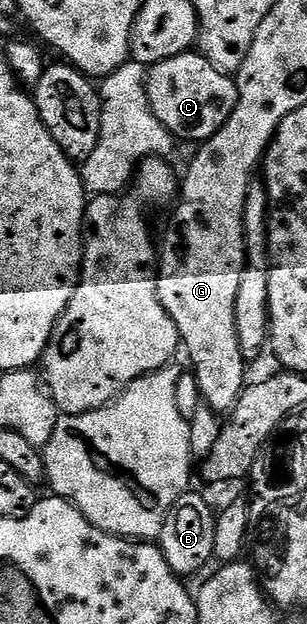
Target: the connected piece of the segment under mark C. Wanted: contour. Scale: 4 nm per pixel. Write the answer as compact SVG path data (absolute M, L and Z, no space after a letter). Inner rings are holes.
M196 50L184 51L179 57L167 57L152 64L146 77L146 95L155 117L178 140L190 139L193 145L209 139L235 113L237 81L232 74L219 70Z

